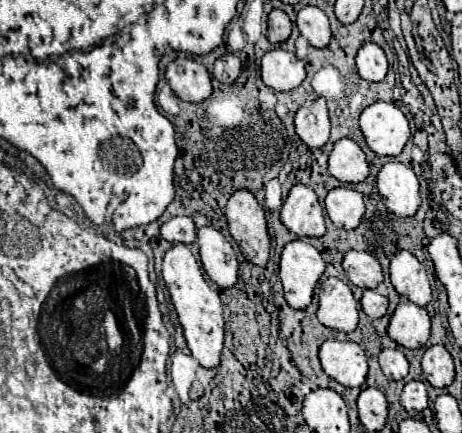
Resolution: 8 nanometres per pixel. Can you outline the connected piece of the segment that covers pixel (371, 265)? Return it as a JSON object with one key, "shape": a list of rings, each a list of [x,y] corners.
{"shape":[[[347,251],[343,257],[343,269],[349,281],[361,289],[375,289],[383,281],[383,271],[377,259],[365,251]]]}

